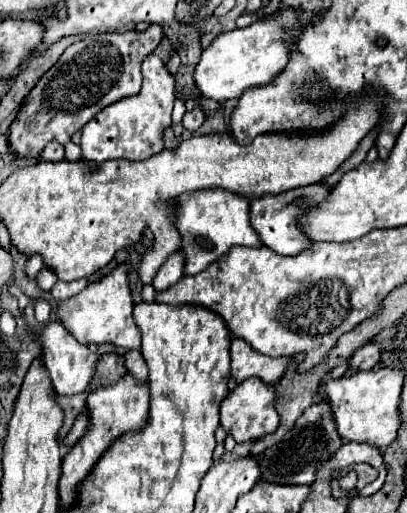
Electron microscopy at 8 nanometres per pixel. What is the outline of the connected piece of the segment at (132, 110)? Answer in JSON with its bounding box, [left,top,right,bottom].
[81,54,175,162]

